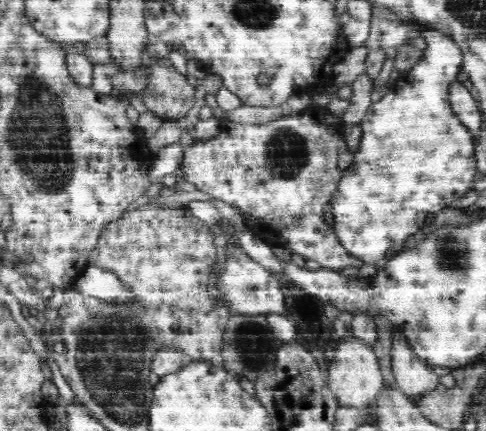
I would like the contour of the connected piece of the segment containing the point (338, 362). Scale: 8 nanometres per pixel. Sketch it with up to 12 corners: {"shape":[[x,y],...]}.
{"shape":[[338,340],[328,375],[342,407],[375,404],[385,383],[376,352]]}

